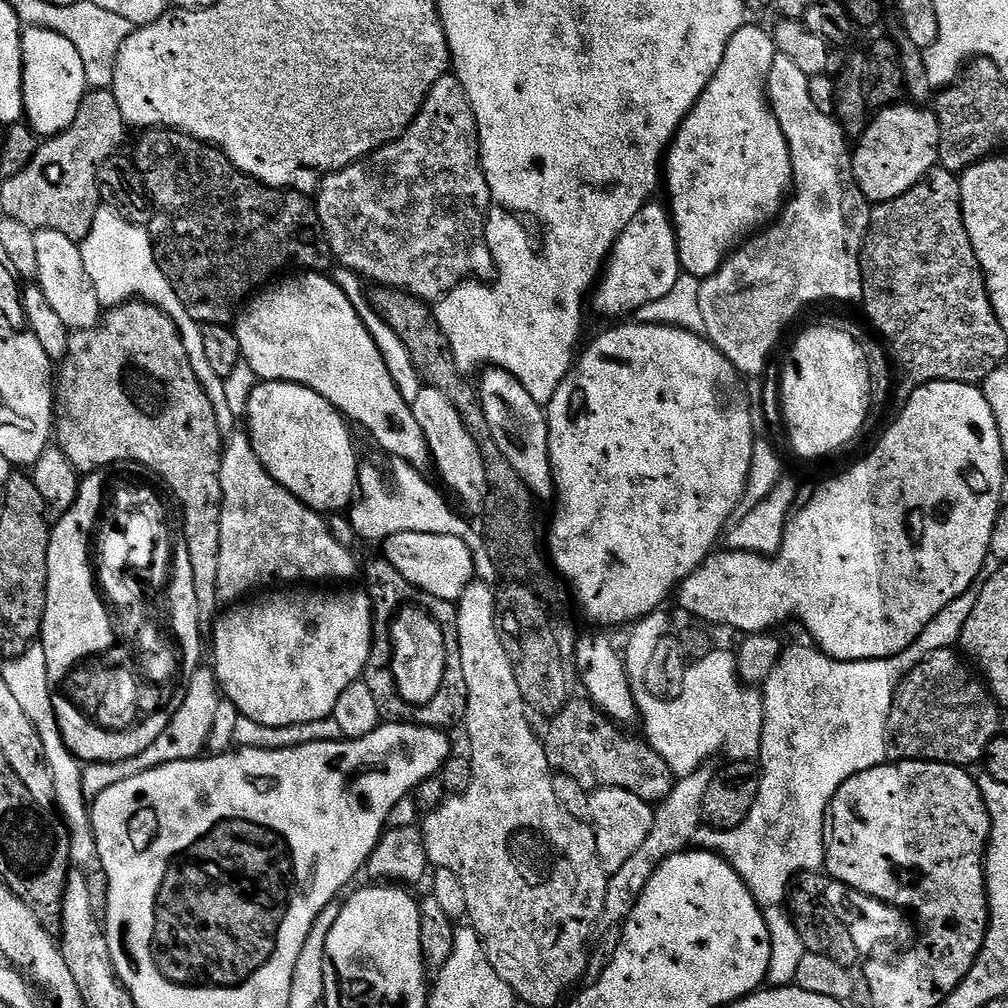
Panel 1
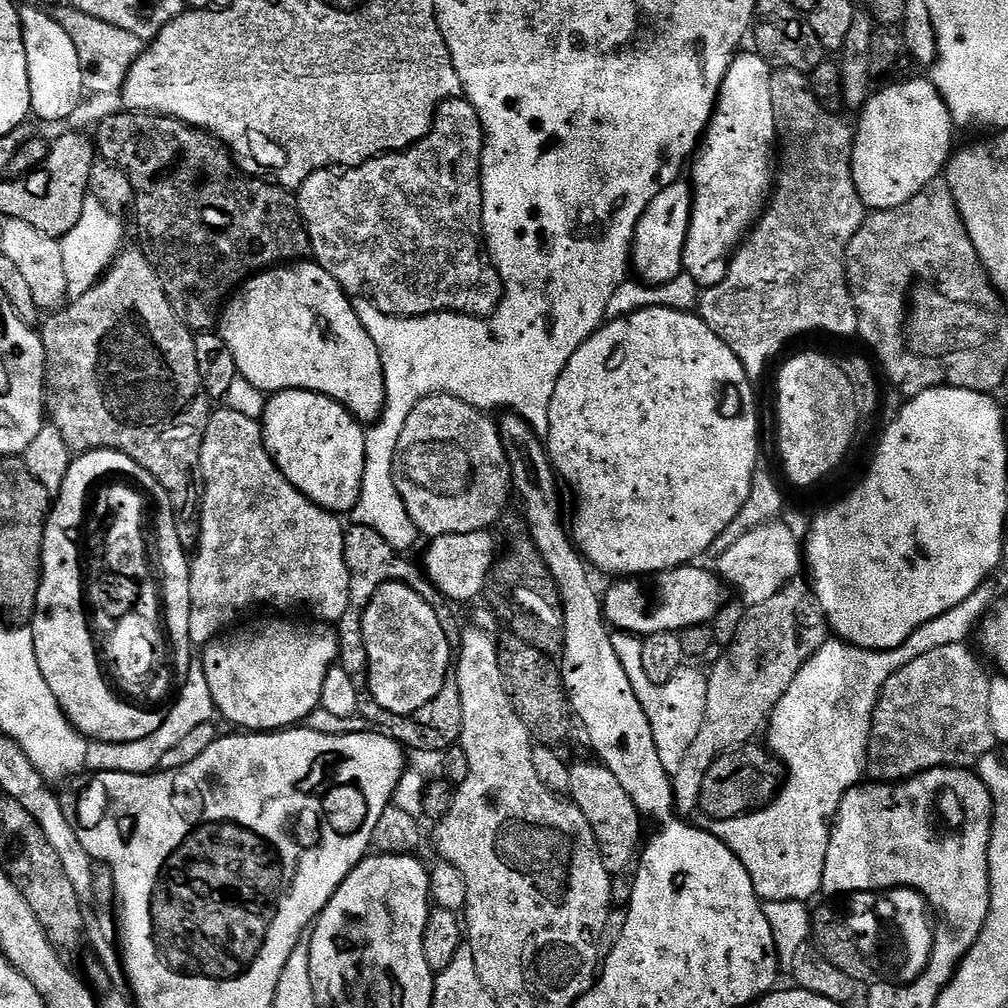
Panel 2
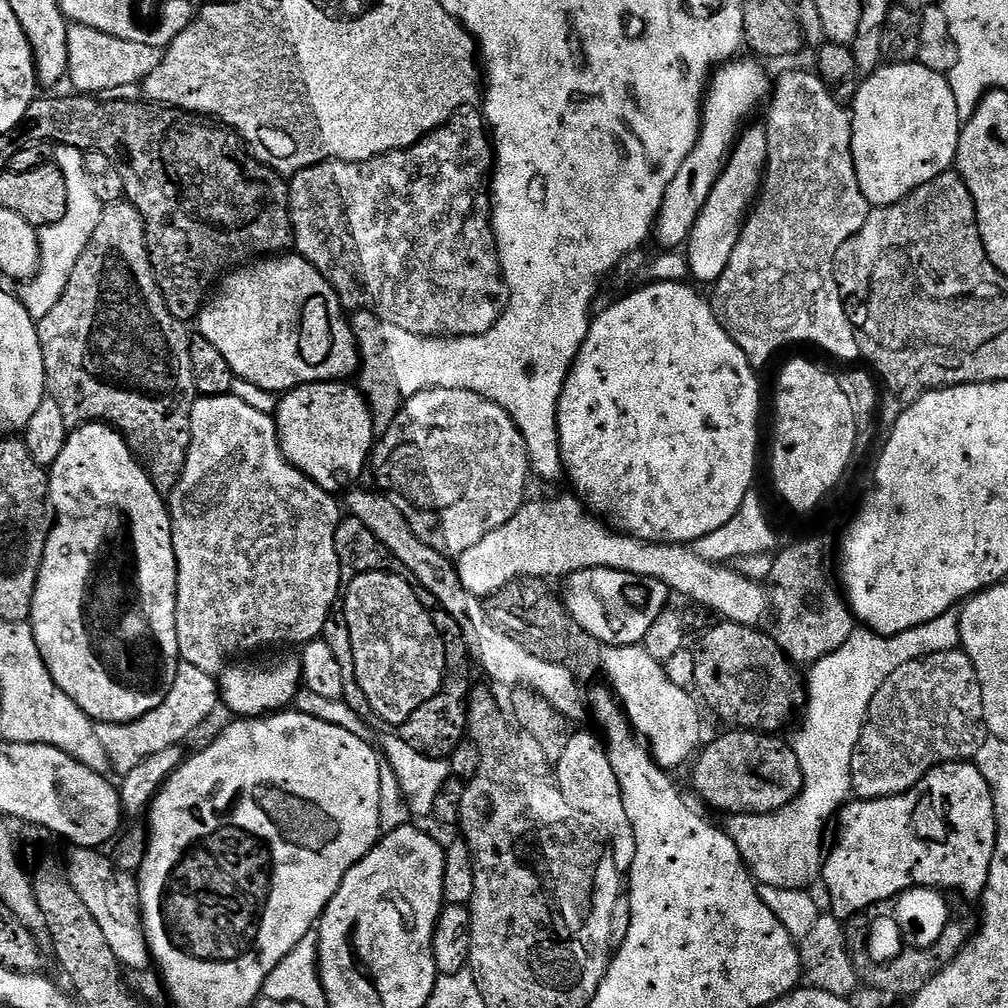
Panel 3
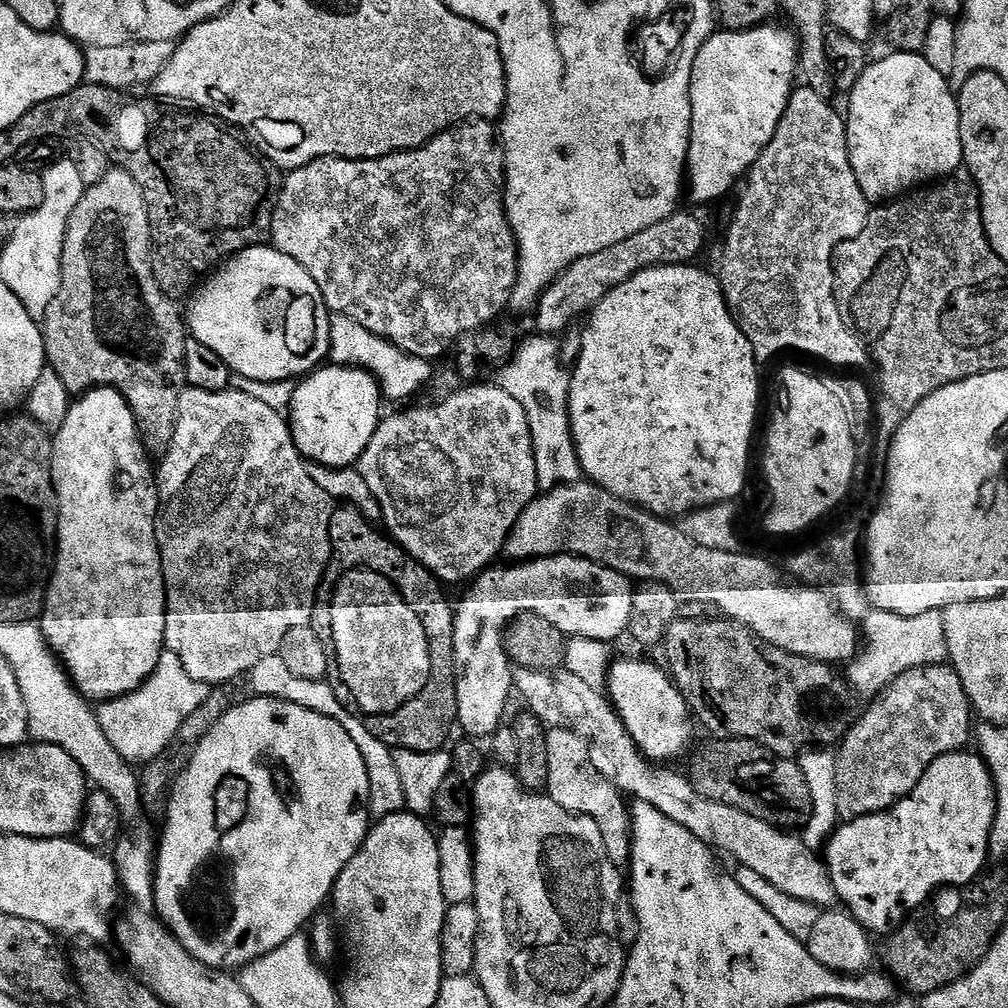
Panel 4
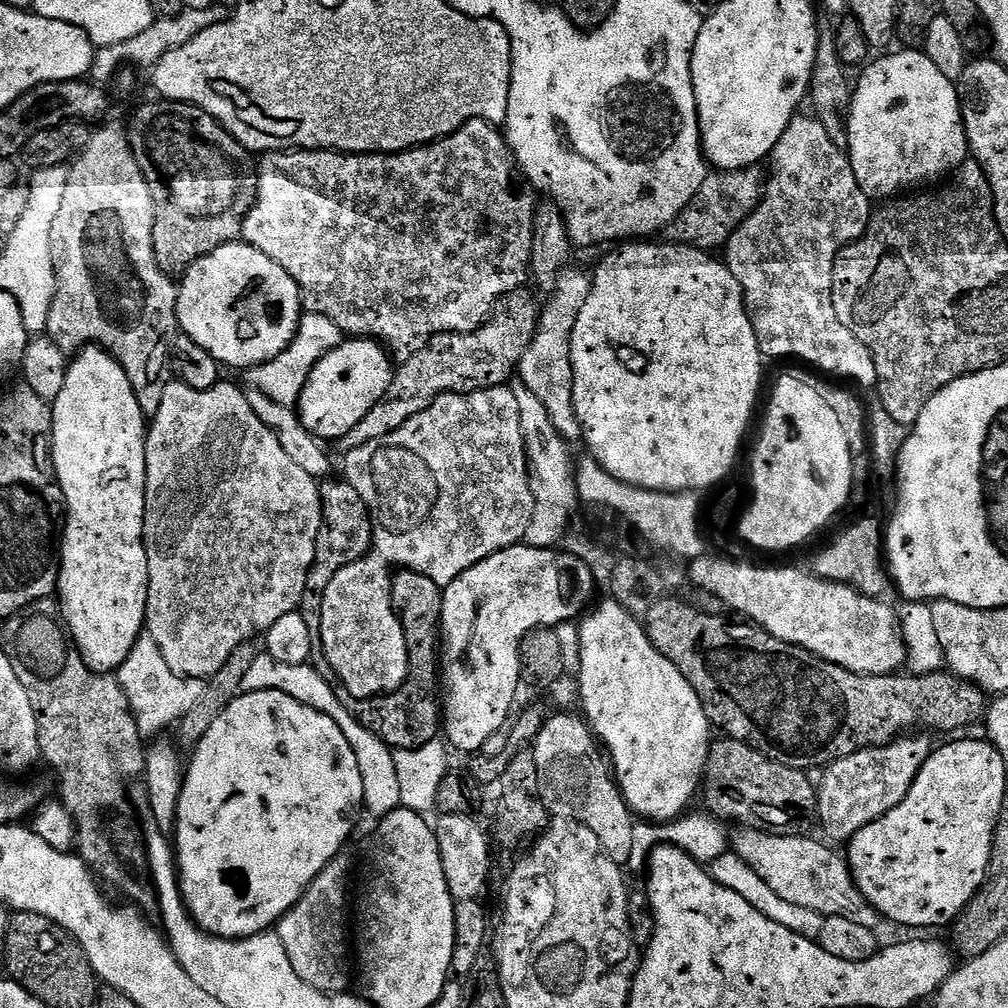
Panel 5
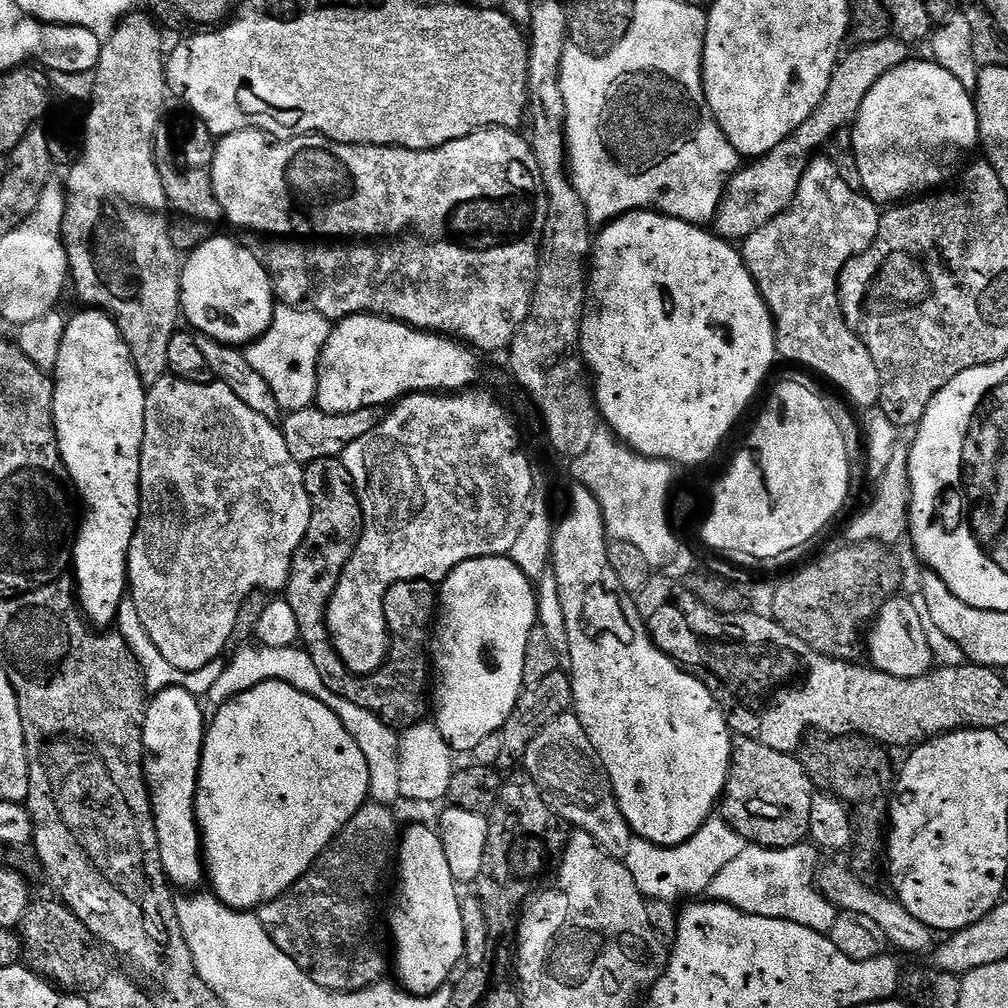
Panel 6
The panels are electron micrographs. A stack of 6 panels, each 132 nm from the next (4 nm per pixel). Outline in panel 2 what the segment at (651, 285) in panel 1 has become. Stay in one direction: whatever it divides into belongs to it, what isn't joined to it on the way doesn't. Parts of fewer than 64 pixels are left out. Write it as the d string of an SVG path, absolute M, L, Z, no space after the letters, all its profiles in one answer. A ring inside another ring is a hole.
M678 179L666 186L646 206L632 239L631 267L646 284L670 282L682 270L686 234L692 217L692 185Z

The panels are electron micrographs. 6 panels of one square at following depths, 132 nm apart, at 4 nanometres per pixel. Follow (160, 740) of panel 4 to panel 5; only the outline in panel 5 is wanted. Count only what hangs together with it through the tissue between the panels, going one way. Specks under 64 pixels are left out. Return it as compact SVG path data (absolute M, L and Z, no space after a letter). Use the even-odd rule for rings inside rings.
M147 632L141 633L134 650L118 669L116 676L127 694L128 704L139 714L136 725L142 732L158 732L172 723L179 723L201 701L207 688L207 681L203 677L184 677L173 671L161 648Z

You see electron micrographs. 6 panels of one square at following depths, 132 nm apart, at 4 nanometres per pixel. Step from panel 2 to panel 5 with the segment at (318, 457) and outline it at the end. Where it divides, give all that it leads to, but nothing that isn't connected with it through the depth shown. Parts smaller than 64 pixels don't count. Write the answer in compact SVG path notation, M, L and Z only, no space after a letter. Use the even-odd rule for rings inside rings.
M371 338L345 339L325 354L309 375L298 403L299 418L307 435L320 442L323 442L322 440L338 442L346 434L350 434L350 430L354 430L354 426L358 426L358 422L362 422L362 418L366 418L370 410L374 410L374 406L391 386L394 375L394 363L392 364L391 359L393 360L393 357L386 351L385 345Z

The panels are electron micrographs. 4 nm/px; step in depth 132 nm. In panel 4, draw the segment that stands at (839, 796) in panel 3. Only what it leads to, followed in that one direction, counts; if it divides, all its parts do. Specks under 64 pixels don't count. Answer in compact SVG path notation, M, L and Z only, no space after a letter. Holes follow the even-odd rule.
M871 609L867 613L867 620L869 649L865 653L863 651L854 664L860 674L880 673L881 681L888 683L894 674L921 668L923 665L945 663L948 660L945 620L939 609L914 616L902 616L890 611Z

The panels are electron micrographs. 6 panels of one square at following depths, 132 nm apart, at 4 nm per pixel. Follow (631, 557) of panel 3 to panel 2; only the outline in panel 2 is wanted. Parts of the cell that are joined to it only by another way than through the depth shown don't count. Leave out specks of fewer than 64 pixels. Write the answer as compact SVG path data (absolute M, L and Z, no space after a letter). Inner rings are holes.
M491 531L482 532L450 532L446 536L437 536L431 541L428 553L422 561L422 568L427 575L427 583L432 584L441 592L443 599L448 602L457 602L456 600L472 600L484 588L484 583L489 583L490 577L494 572L494 565L498 559L496 552L496 540L492 537Z

